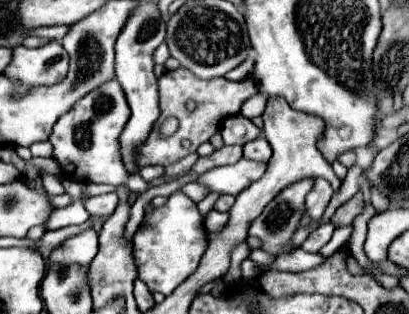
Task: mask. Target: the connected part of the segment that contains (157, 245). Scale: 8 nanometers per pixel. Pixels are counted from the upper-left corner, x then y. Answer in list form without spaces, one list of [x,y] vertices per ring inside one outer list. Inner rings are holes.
[[[176,191],[168,197],[166,205],[154,207],[138,227],[138,235],[134,237],[134,257],[140,279],[152,293],[158,291],[162,295],[170,295],[190,275],[190,269],[197,268],[207,246],[196,203],[184,193]]]

